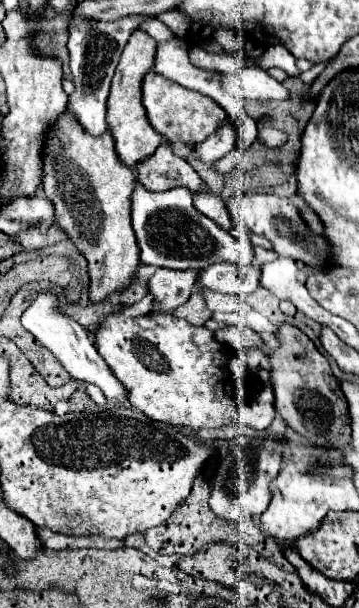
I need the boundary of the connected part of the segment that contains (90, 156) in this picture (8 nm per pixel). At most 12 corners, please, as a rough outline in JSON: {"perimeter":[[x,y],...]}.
{"perimeter":[[64,112],[42,188],[88,260],[88,300],[140,266],[134,172]]}

